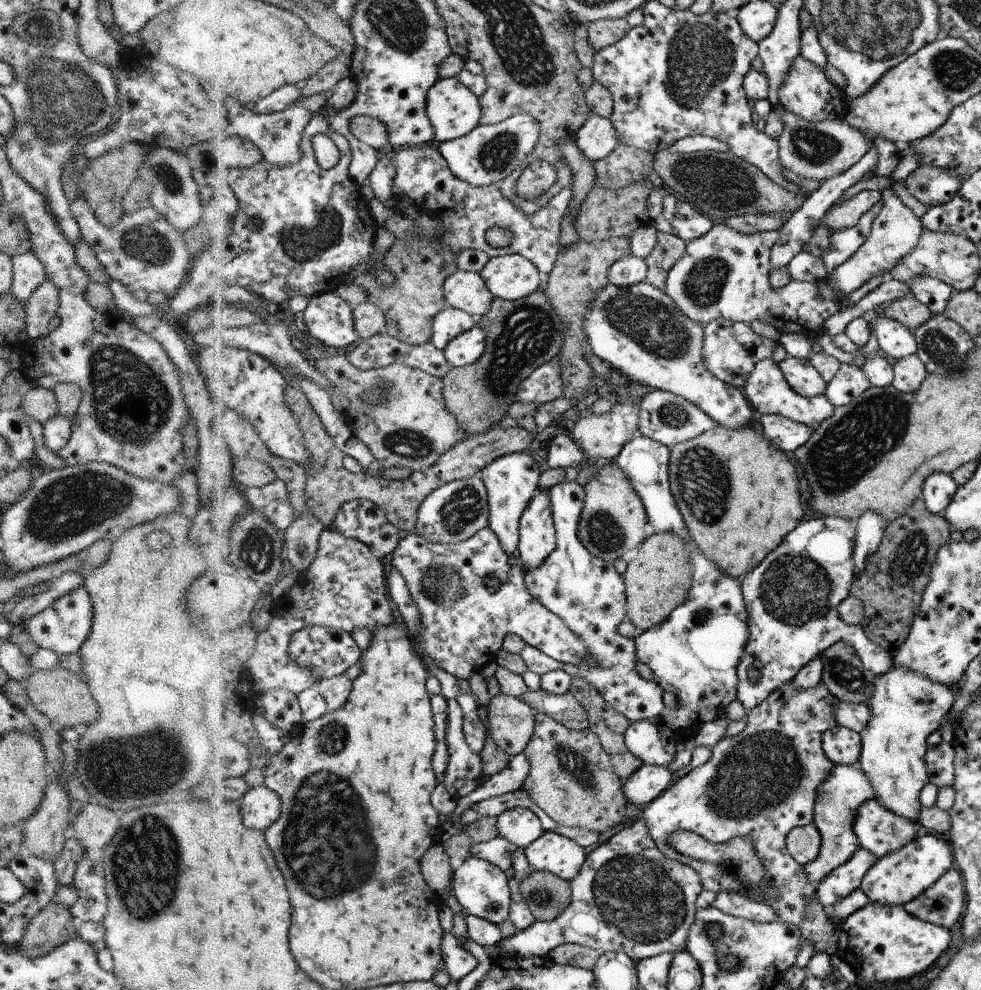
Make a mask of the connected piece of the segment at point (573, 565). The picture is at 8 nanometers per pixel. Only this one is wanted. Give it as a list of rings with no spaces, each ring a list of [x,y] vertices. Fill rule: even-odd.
[[[562,480],[561,484],[555,484],[549,488],[549,504],[552,509],[553,526],[556,529],[557,545],[549,558],[539,567],[526,572],[526,585],[532,596],[536,597],[549,612],[556,613],[569,628],[582,638],[589,648],[591,656],[582,665],[574,667],[570,664],[561,664],[541,651],[526,647],[520,652],[520,657],[527,665],[527,669],[536,675],[544,675],[549,671],[565,671],[571,679],[585,679],[617,712],[620,712],[629,723],[641,719],[652,719],[658,716],[664,708],[662,704],[662,688],[657,682],[646,682],[638,676],[634,670],[636,666],[637,648],[634,637],[622,637],[618,632],[620,622],[624,621],[624,582],[622,576],[618,578],[618,572],[610,562],[604,562],[593,556],[582,545],[580,540],[581,513],[585,507],[585,488],[574,482]]]

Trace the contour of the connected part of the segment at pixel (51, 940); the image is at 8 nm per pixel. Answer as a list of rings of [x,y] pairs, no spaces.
[[[50,902],[29,923],[19,946],[25,956],[41,957],[76,936],[77,923],[69,908]]]

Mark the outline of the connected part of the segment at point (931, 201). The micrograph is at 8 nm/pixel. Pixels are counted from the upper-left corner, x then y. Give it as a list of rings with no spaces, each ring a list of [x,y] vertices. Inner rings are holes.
[[[920,165],[905,179],[904,184],[914,198],[930,208],[948,203],[957,196],[964,180],[952,169]]]

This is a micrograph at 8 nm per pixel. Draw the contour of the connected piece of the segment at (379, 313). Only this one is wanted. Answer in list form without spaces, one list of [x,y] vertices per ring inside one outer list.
[[[368,300],[355,309],[355,328],[361,340],[387,332],[388,316],[382,306]]]

